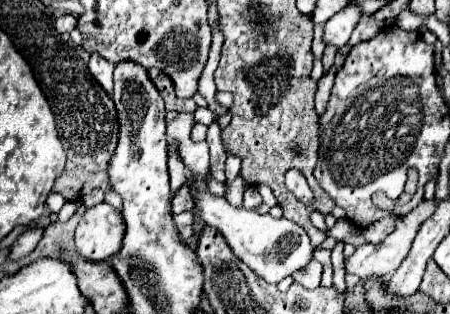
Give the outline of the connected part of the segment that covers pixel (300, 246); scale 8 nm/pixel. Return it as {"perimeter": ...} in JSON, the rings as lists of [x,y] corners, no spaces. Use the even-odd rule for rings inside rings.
{"perimeter":[[[174,142],[168,144],[168,168],[170,168],[170,188],[172,188],[172,192],[176,192],[180,186],[188,184],[190,196],[194,198],[194,206],[198,210],[198,216],[206,224],[220,230],[222,236],[226,238],[226,242],[230,244],[232,252],[242,262],[246,262],[246,266],[254,274],[258,274],[262,280],[266,280],[270,284],[278,284],[280,280],[284,280],[292,272],[302,270],[302,268],[308,266],[308,262],[312,258],[312,244],[310,244],[308,234],[304,232],[304,228],[300,228],[298,224],[294,224],[286,218],[276,220],[270,214],[258,214],[256,210],[234,208],[222,196],[210,194],[208,188],[196,188],[196,178],[194,178],[192,170],[186,168],[186,164],[182,162]]]}

